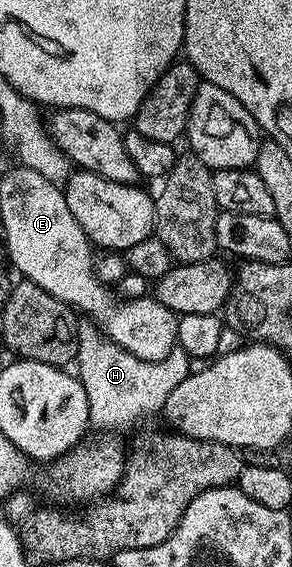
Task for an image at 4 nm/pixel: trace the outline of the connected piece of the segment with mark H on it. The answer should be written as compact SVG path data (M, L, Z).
M89 320L79 321L77 342L76 374L88 399L90 423L102 432L122 428L156 412L161 413L173 389L192 370L192 360L182 347L176 346L160 362L142 361L116 345Z

